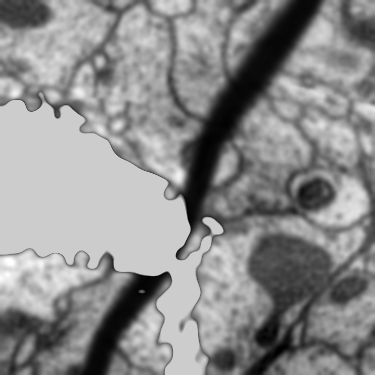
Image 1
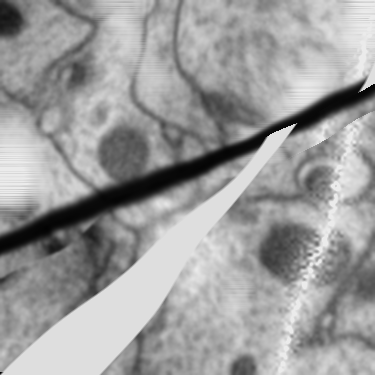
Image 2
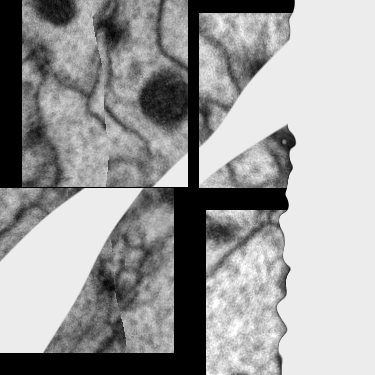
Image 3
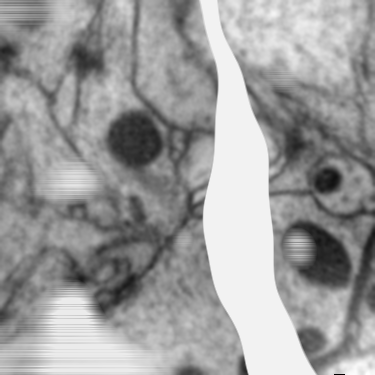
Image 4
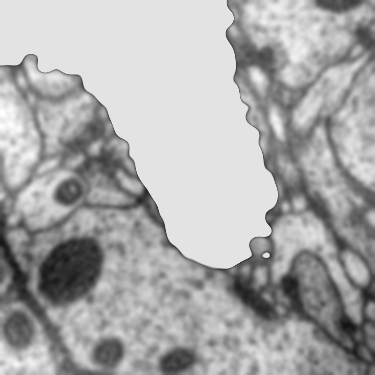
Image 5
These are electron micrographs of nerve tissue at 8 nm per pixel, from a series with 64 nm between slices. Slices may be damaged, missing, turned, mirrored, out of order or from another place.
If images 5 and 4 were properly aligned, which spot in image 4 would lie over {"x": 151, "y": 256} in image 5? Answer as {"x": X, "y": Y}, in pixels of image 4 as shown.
{"x": 187, "y": 268}

